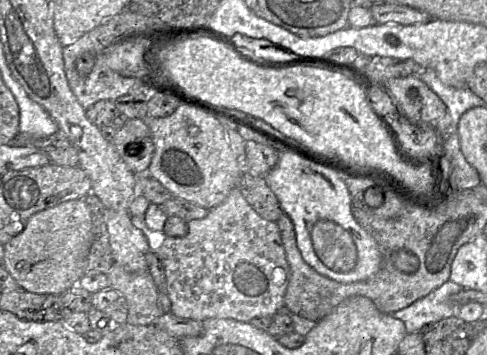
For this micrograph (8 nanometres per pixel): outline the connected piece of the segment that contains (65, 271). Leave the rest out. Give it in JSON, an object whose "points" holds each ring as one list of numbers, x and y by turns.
{"points":[[84,199,68,200,33,214,24,229,4,246,3,266,18,287,37,294,62,295,85,275,93,222]]}

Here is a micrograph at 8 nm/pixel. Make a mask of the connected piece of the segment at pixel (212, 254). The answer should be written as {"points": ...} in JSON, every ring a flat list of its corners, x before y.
{"points":[[239,186,233,188,221,204,210,209,206,217,191,220,187,225,188,233,184,237,161,236,154,244,154,251,165,270,165,291,171,301,172,314,198,321,228,318,249,322,258,317,273,317,285,310,284,297,291,270,278,223,257,214,243,197]]}

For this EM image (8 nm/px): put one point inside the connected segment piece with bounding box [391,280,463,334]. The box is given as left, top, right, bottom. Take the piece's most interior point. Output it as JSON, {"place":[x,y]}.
{"place":[435,306]}

